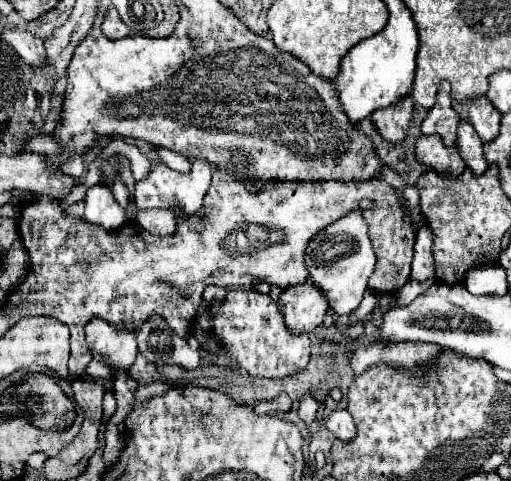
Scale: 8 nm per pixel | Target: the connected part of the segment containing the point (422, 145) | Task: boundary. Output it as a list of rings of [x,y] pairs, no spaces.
[[[422,135],[416,141],[416,159],[446,177],[458,177],[466,169],[456,147],[444,147],[442,137],[438,135]]]

